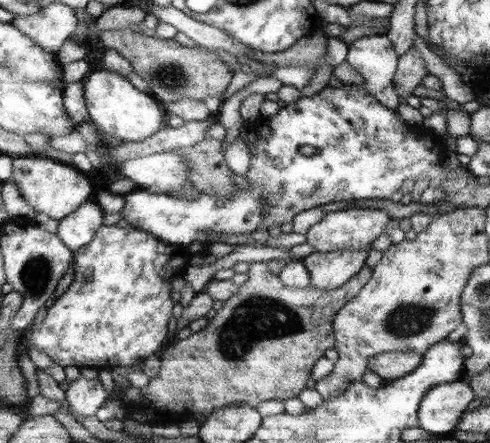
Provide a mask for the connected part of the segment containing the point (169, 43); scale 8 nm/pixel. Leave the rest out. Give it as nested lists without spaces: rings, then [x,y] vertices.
[[[122,28],[103,30],[98,38],[106,49],[120,52],[129,62],[131,70],[148,82],[150,93],[164,103],[177,102],[182,98],[203,101],[207,96],[220,99],[233,76],[218,53],[203,47],[182,46],[175,39],[158,39]]]

